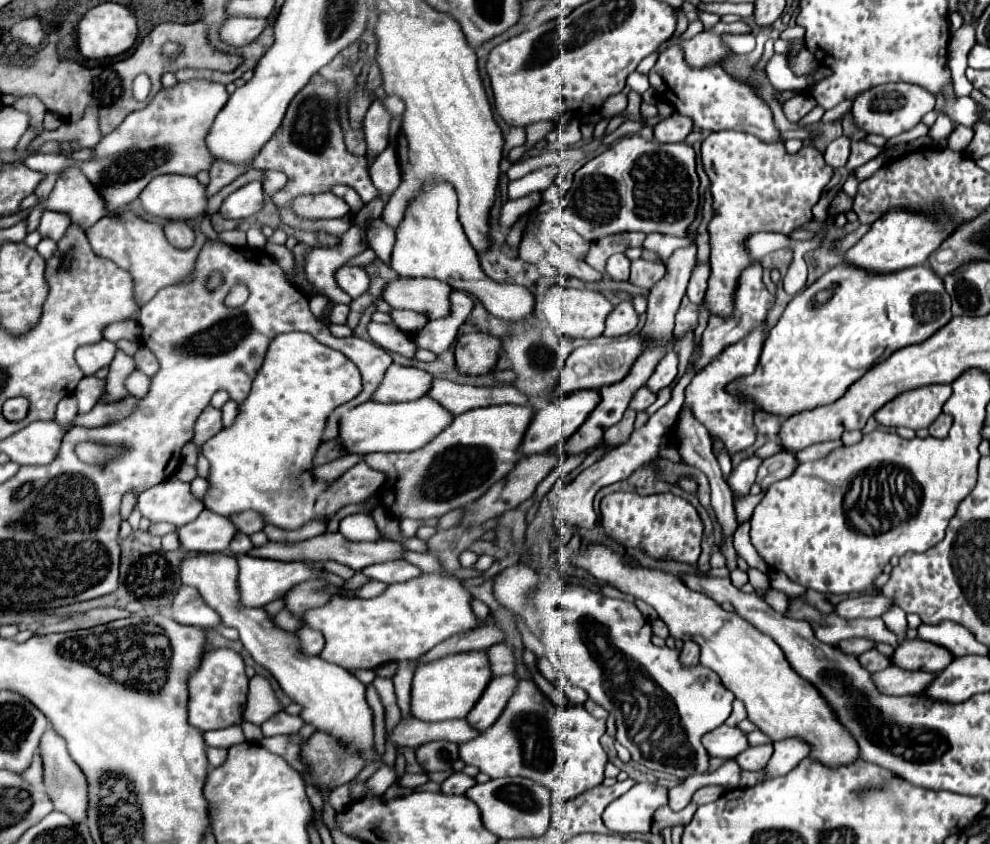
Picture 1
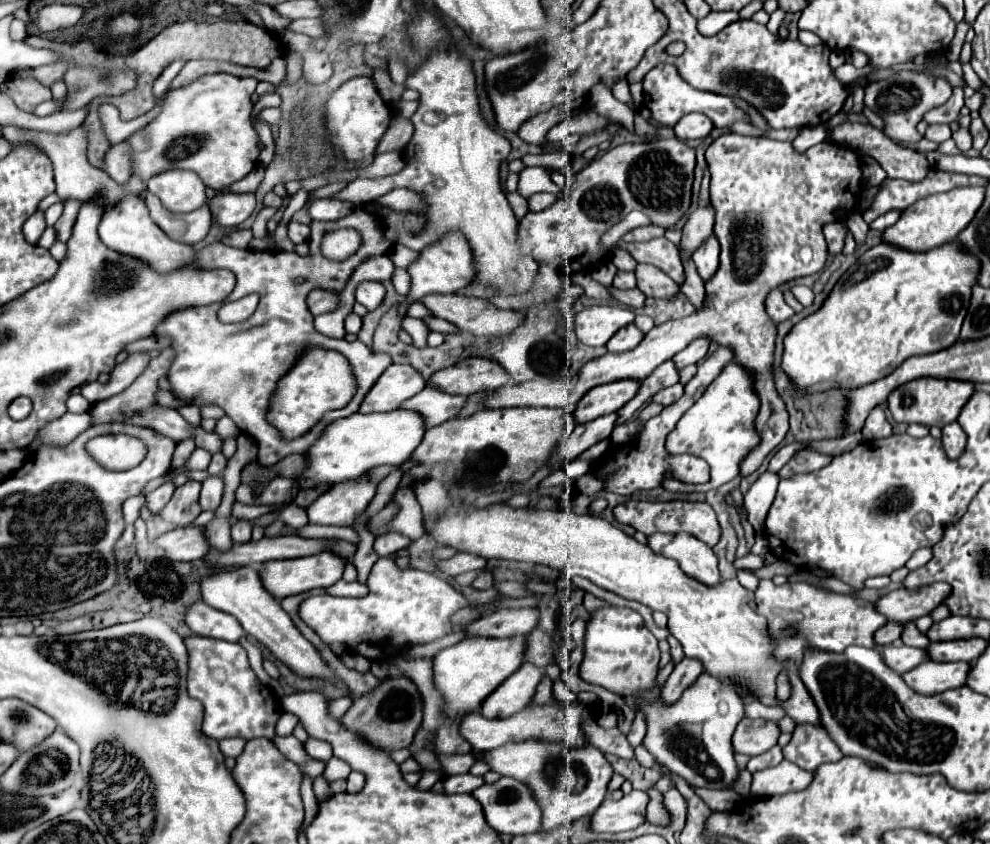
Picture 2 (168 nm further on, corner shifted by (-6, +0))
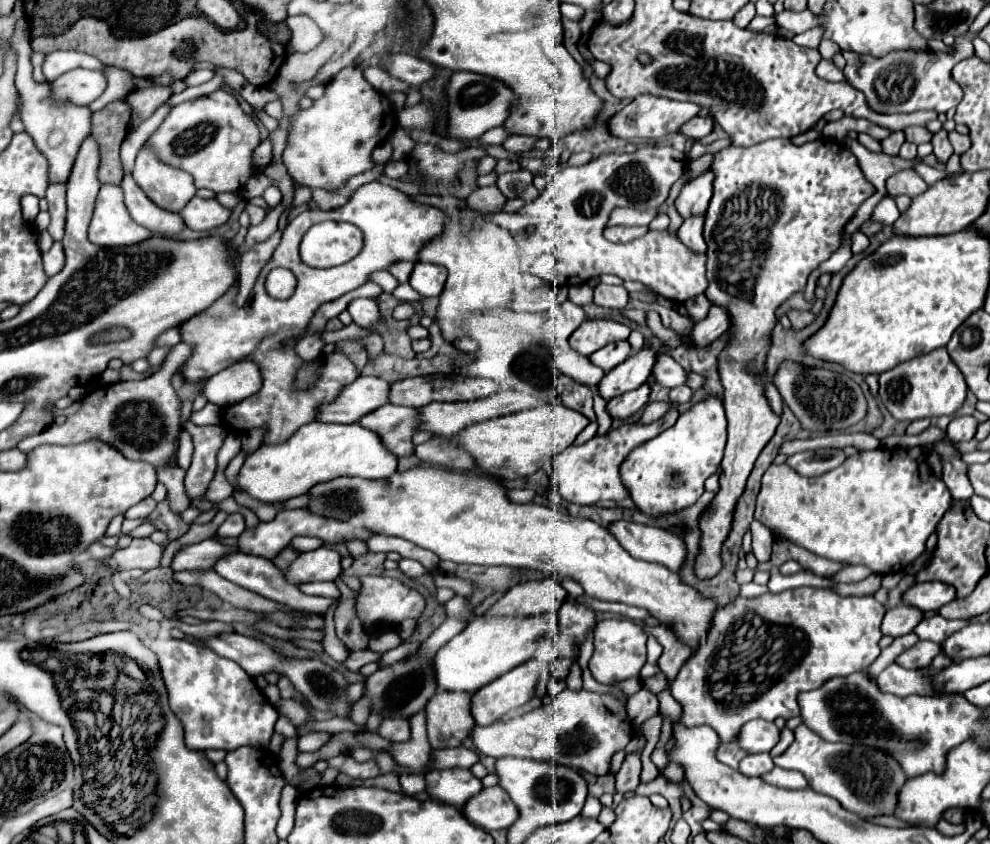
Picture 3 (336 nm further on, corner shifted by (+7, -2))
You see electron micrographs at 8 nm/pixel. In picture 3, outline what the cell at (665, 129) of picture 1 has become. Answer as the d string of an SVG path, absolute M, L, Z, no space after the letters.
M696 116L696 118L688 120L686 124L682 124L678 132L684 134L684 136L688 136L688 138L700 140L700 138L704 138L704 136L710 134L710 130L712 130L712 122L714 122L712 118L700 118L700 116Z

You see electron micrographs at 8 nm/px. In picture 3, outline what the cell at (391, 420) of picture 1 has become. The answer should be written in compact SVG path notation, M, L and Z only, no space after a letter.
M316 420L302 426L284 444L260 446L250 454L238 474L238 488L262 502L286 502L294 496L306 494L312 486L338 476L370 480L388 478L396 472L396 466L398 458L384 446L376 432L362 428L360 424L328 424Z

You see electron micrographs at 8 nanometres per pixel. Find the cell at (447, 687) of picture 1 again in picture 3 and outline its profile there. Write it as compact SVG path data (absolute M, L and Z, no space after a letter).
M548 612L544 616L530 616L528 620L516 618L488 620L486 616L474 618L458 636L454 636L446 646L442 646L434 656L438 690L474 694L476 690L500 678L508 670L530 660L544 630L550 632L556 630L556 614Z

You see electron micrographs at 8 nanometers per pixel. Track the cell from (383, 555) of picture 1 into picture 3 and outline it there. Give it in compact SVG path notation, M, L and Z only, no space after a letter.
M208 538L198 544L184 546L174 556L172 570L174 572L206 572L206 570L212 570L220 558L234 554L234 552L240 552L240 548L226 546L218 538Z

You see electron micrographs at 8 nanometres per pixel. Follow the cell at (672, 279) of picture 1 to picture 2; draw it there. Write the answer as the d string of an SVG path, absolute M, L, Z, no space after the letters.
M707 204L705 208L697 208L693 214L689 214L681 238L685 254L693 254L693 250L697 250L697 246L713 234L713 224L715 224L715 214L711 204Z

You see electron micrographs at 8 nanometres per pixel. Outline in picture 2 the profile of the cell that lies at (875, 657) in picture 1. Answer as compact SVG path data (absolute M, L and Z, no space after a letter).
M885 646L881 650L883 654L883 660L887 662L887 666L899 674L905 674L909 670L913 670L915 666L919 666L921 662L927 660L927 654L925 650L921 648L909 648L909 646L901 646L901 648L895 648L895 646Z

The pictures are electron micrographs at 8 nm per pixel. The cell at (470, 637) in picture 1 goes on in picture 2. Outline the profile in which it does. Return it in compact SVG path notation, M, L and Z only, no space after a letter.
M501 608L467 626L467 636L509 638L529 634L539 624L539 608Z

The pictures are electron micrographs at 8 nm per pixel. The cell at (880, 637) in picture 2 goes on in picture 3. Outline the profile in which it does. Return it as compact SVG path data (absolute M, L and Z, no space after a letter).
M900 604L900 606L896 606L896 608L892 608L884 614L884 620L882 620L880 628L882 628L884 636L898 638L898 636L904 636L904 634L912 632L920 620L922 620L920 610Z

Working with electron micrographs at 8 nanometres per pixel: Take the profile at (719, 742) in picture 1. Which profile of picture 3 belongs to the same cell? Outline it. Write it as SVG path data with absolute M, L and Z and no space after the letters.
M750 720L740 728L736 736L736 744L748 754L770 752L776 746L778 736L780 736L780 730L776 728L774 722Z

